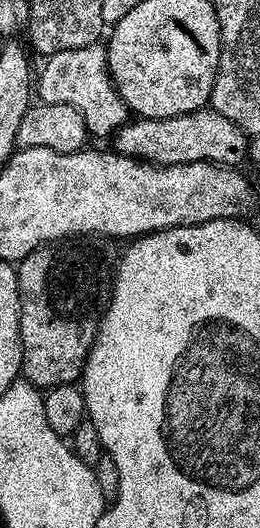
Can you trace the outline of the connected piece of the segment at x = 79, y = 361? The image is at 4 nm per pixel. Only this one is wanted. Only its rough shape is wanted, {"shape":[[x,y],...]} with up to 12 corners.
{"shape":[[87,235],[18,262],[22,376],[76,384],[117,249]]}

